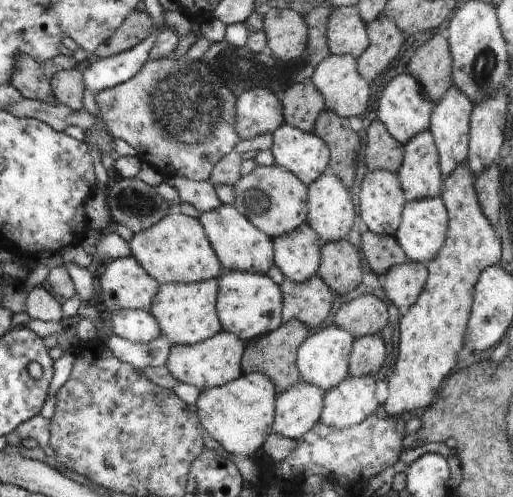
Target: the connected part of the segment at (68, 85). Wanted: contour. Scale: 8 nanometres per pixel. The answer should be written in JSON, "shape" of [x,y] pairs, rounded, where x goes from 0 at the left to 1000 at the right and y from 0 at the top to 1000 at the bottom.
{"shape":[[[156,135],[111,143],[99,159],[99,183],[103,183],[113,211],[131,211],[142,223],[162,219],[166,179],[166,163],[162,163]]]}

